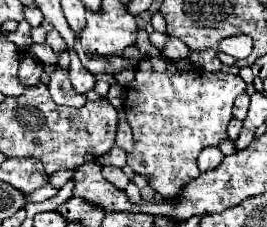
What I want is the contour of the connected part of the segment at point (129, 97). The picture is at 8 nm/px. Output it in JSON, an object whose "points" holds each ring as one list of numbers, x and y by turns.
{"points":[[163,55,141,59,135,69,135,79,127,85,125,93,125,113,135,141,133,149,127,153,127,165,133,169,133,173,147,177,149,185,155,193,161,195,161,199,175,201,181,195,185,183,201,175,201,171,197,169,199,153,205,147,217,147,221,141,227,139,227,123,231,119,233,101,241,93,245,93,245,81,239,75,223,71,211,73,199,67,181,71]]}

